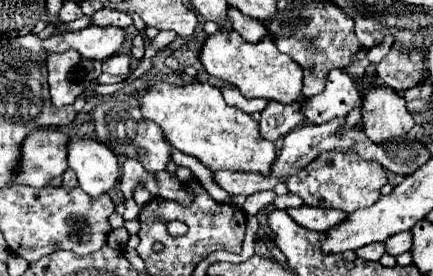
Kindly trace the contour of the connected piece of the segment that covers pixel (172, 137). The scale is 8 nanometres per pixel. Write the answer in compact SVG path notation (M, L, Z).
M158 81L154 87L140 91L140 109L146 119L152 119L162 131L164 137L180 151L196 157L200 163L204 163L210 171L242 171L242 173L260 173L270 175L272 165L276 163L276 147L272 141L264 139L260 135L258 121L252 119L252 115L226 105L222 93L218 87L210 83L184 83L184 85L172 85L166 81Z

